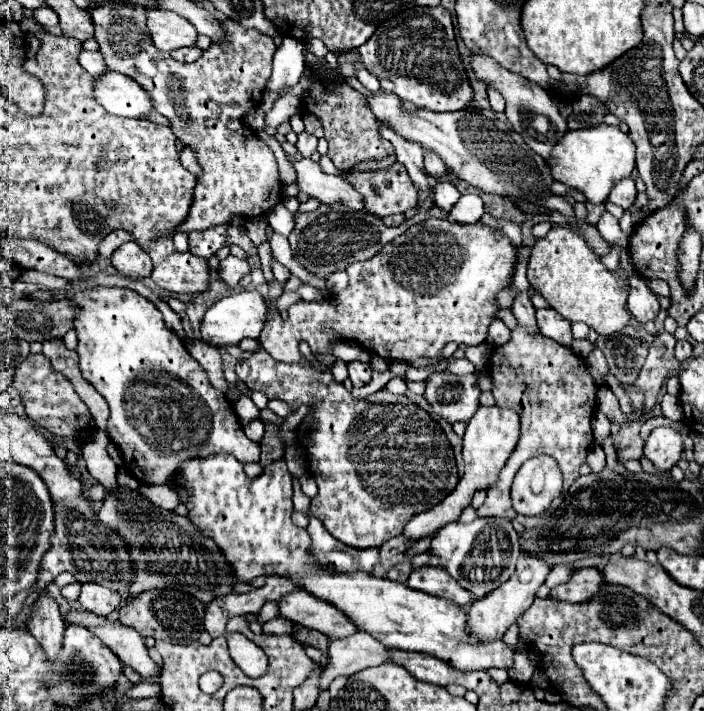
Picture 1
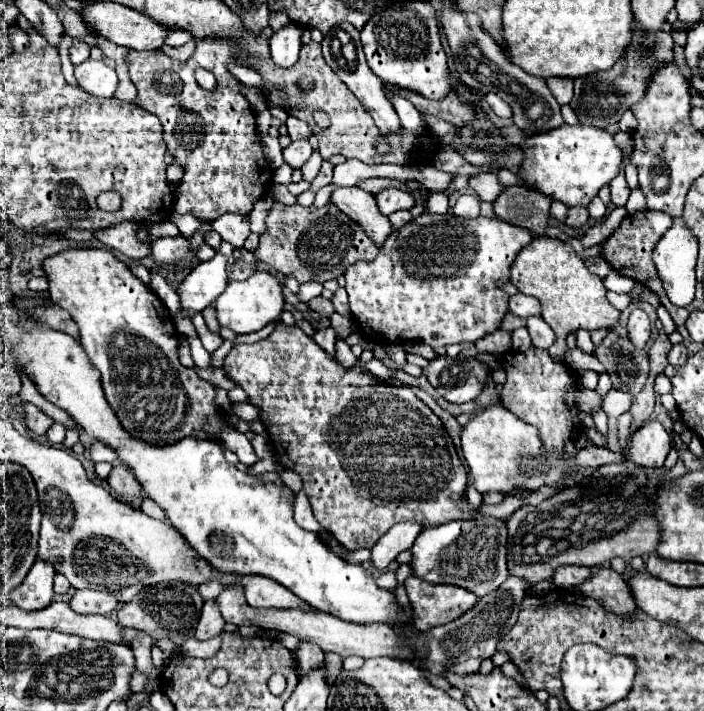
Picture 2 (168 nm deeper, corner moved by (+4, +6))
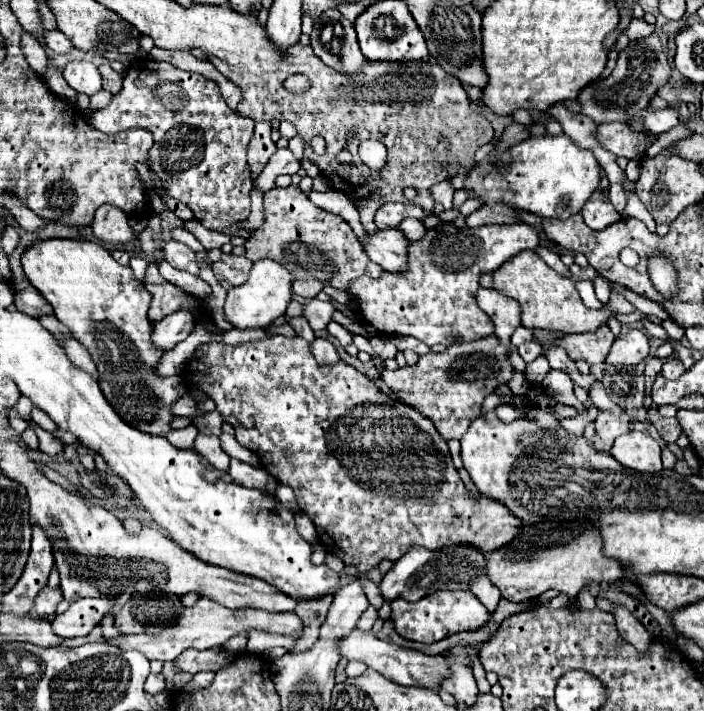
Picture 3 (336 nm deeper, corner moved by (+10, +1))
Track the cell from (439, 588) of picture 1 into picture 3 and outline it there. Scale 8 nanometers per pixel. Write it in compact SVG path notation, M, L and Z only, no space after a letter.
M436 591L416 603L404 599L392 601L392 623L396 633L402 639L420 641L426 645L462 631L478 631L486 627L488 621L490 621L490 613L486 611L486 607L482 607L482 603L476 599L472 591Z

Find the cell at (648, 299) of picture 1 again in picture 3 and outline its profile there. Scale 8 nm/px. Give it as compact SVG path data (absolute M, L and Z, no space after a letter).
M632 329L628 335L620 337L614 341L606 355L606 363L614 367L628 367L628 365L638 365L648 357L648 337L642 329Z

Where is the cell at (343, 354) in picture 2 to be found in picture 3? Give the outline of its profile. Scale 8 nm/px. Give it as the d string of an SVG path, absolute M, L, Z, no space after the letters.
M314 339L314 343L310 345L312 355L316 357L318 363L336 363L340 361L334 345L328 339Z

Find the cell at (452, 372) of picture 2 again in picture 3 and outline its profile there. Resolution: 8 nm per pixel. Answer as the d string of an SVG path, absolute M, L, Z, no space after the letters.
M488 335L478 341L450 345L440 353L430 351L422 355L416 365L406 365L396 371L384 369L382 379L402 403L430 419L442 439L462 439L470 423L482 415L480 407L484 397L512 379L514 365L508 355L510 349L502 345L496 335Z

